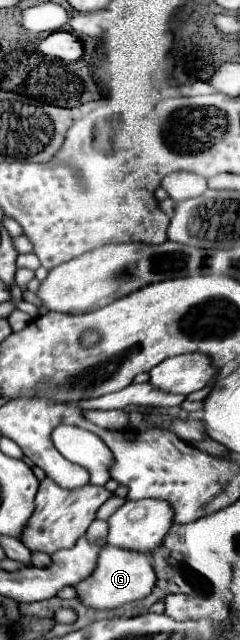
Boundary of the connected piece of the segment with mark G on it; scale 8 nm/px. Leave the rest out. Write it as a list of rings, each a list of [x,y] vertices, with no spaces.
[[[108,545],[100,551],[98,567],[94,569],[94,573],[76,585],[76,593],[80,603],[86,605],[88,609],[104,611],[148,597],[154,589],[154,583],[156,583],[156,573],[148,561],[148,555]]]

